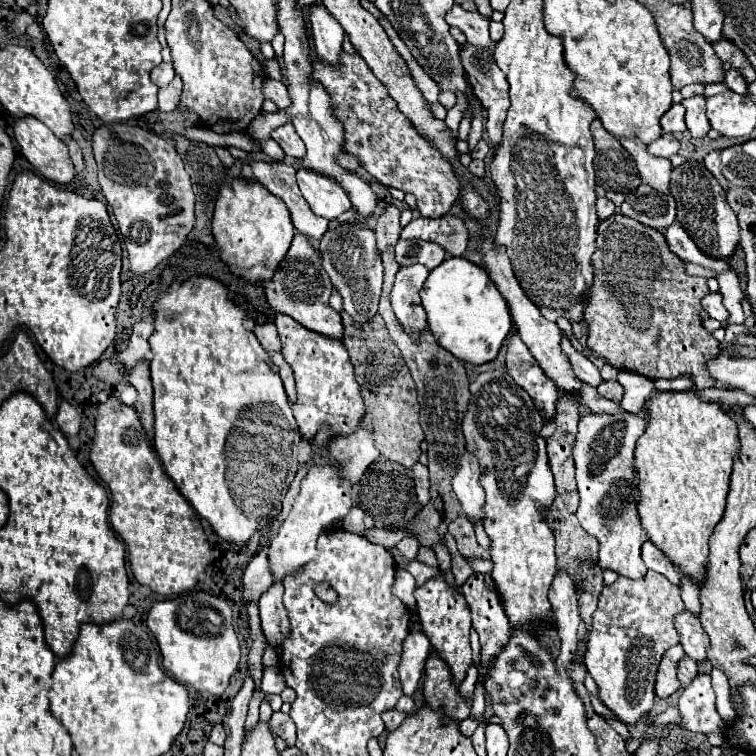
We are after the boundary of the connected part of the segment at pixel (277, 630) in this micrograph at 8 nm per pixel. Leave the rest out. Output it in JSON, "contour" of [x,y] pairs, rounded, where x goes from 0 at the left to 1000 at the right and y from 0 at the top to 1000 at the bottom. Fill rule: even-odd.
{"contour":[[[362,769],[354,782],[347,784],[344,790],[344,819],[347,819],[347,835],[352,840],[352,848],[357,848],[357,853],[370,861],[370,851],[373,845],[381,840],[384,824],[381,824],[381,813],[373,798],[373,784],[376,784],[376,771],[373,769]]]}

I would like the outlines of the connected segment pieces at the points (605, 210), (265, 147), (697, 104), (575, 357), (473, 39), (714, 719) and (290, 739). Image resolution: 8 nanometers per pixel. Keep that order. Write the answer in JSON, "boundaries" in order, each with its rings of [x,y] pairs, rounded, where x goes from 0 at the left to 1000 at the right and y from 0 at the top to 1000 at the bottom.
{"boundaries":[[[[794,261],[794,263],[788,266],[788,279],[791,279],[791,290],[794,290],[794,292],[799,292],[799,290],[804,290],[807,284],[812,284],[815,274],[812,274],[812,269],[810,269],[807,263]]],[[[354,184],[354,187],[347,187],[344,192],[347,192],[347,200],[349,200],[349,202],[354,202],[357,208],[362,208],[365,213],[373,213],[373,210],[378,208],[378,205],[373,202],[370,192],[368,192],[368,189],[362,187],[362,184]]],[[[918,126],[902,134],[907,144],[907,165],[915,181],[931,181],[939,173],[939,163],[934,155],[934,131],[929,126]]],[[[751,443],[743,446],[743,464],[749,467],[749,472],[751,472],[754,483],[757,483],[757,491],[759,491],[759,496],[762,496],[767,504],[780,507],[780,509],[786,509],[786,512],[791,512],[791,509],[796,507],[796,499],[794,499],[791,485],[788,485],[783,478],[778,478],[767,464],[759,462],[759,456],[757,456],[757,451],[754,451]]],[[[601,7],[595,17],[590,17],[590,30],[603,33],[619,52],[622,60],[635,65],[651,65],[651,52],[646,44],[646,25],[635,17],[614,15],[608,7]]],[[[921,893],[913,909],[902,914],[897,938],[899,956],[894,956],[894,962],[960,975],[963,956],[947,940],[947,917],[939,906],[939,893]]],[[[368,940],[368,943],[362,943],[357,948],[354,959],[357,959],[357,967],[365,975],[373,975],[381,988],[389,985],[389,980],[392,980],[392,959],[389,959],[389,954],[381,946],[376,946],[373,940]]]]}

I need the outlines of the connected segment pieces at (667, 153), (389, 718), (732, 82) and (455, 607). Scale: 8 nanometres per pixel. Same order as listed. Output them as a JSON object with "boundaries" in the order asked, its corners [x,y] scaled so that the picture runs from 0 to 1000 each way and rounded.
{"boundaries":[[[[881,176],[881,179],[876,179],[873,184],[868,184],[865,189],[860,189],[860,192],[857,192],[857,200],[860,200],[862,205],[868,205],[868,208],[881,208],[881,210],[886,210],[889,205],[894,205],[894,202],[899,200],[899,189],[897,189],[897,184],[894,184],[892,179]]],[[[516,938],[513,943],[508,943],[508,946],[505,946],[505,951],[508,951],[508,956],[511,956],[511,964],[513,964],[513,967],[524,964],[524,962],[534,954],[534,948],[537,948],[537,943],[524,940],[524,938]]],[[[971,91],[960,94],[960,102],[958,102],[958,112],[960,112],[966,120],[971,120],[971,123],[979,123],[979,126],[989,126],[989,112],[987,112],[987,107],[984,107],[984,104],[981,104],[981,99],[979,99],[976,94],[971,94]]],[[[579,753],[577,763],[566,766],[558,776],[550,776],[548,790],[553,795],[553,816],[556,816],[561,840],[569,845],[571,858],[593,877],[595,888],[601,890],[601,901],[611,903],[624,877],[624,858],[622,858],[624,816],[622,816],[622,803],[616,800],[614,784],[608,782],[608,776],[595,774],[590,769],[587,755]]]]}

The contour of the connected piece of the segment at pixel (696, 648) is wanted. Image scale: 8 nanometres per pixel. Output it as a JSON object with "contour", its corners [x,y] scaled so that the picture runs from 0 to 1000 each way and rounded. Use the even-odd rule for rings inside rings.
{"contour":[[[905,808],[894,816],[894,832],[902,840],[902,856],[913,872],[921,877],[934,874],[934,858],[939,858],[939,848],[934,843],[934,835],[929,832],[923,816],[918,816],[913,808]]]}

